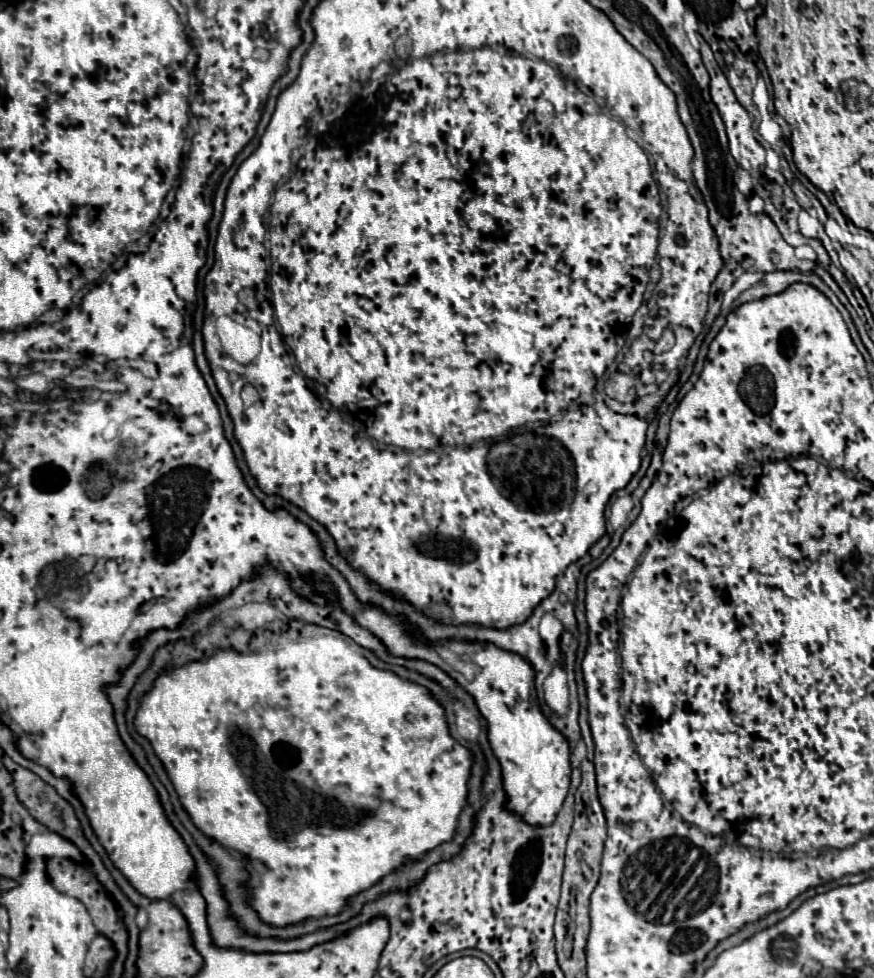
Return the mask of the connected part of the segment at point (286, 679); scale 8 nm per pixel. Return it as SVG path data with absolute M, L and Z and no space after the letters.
M316 626L310 636L290 640L280 650L262 648L244 654L218 648L206 660L196 660L184 666L170 666L154 680L150 692L142 696L134 726L136 732L152 744L156 756L164 764L164 770L178 792L180 804L192 818L194 826L208 838L222 844L226 850L244 854L244 858L248 860L246 870L250 874L248 884L244 884L250 894L248 906L256 910L258 918L264 924L278 928L302 924L308 918L340 914L346 908L348 898L372 888L384 876L402 868L406 862L422 860L422 856L432 848L450 842L458 832L458 816L468 804L468 780L474 760L470 750L450 736L446 712L430 694L430 690L426 686L400 678L392 670L374 668L362 654L360 646L350 642L342 632L330 628Z

